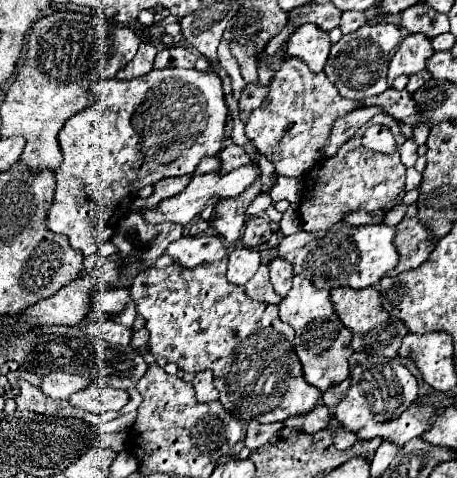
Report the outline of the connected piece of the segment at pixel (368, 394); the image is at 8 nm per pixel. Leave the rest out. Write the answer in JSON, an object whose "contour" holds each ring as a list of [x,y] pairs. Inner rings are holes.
{"contour":[[[356,352],[350,356],[350,374],[352,386],[346,398],[342,398],[342,402],[334,410],[336,420],[350,432],[362,428],[376,414],[406,410],[418,398],[418,382],[410,374],[410,370],[400,362],[400,358],[382,358]]]}

